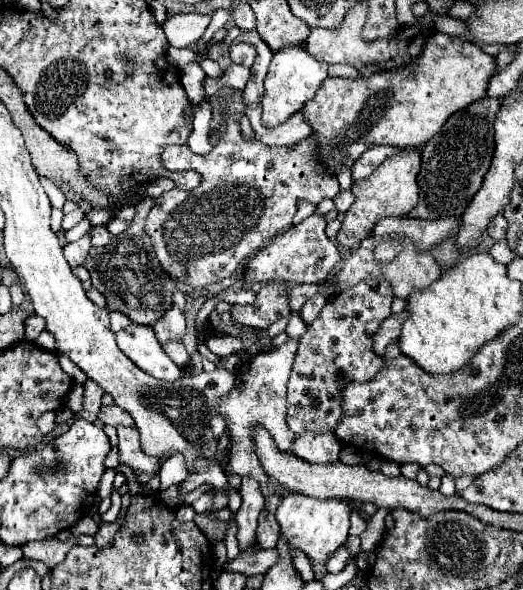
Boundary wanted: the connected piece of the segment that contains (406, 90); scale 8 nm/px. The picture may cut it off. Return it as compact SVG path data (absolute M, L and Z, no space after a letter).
M436 32L426 40L418 60L406 64L406 68L358 80L326 78L316 96L304 104L304 114L312 124L312 132L320 138L324 164L338 174L342 166L350 168L362 152L376 144L422 146L454 112L486 96L494 70L494 56L474 44Z

